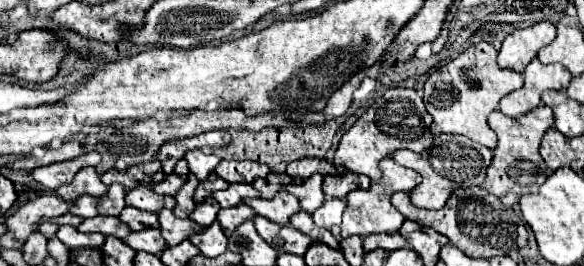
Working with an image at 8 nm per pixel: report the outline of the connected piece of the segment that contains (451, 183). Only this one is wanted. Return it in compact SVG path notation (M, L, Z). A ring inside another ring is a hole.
M441 134L435 138L433 146L429 150L423 152L411 152L411 150L397 150L391 156L397 164L411 168L415 172L419 172L423 176L423 182L419 186L415 186L415 190L411 192L411 202L417 208L427 208L427 210L439 210L445 206L445 202L449 200L449 196L467 180L473 176L485 178L485 172L491 164L493 152L477 142L471 142L471 138L467 136L447 136Z

